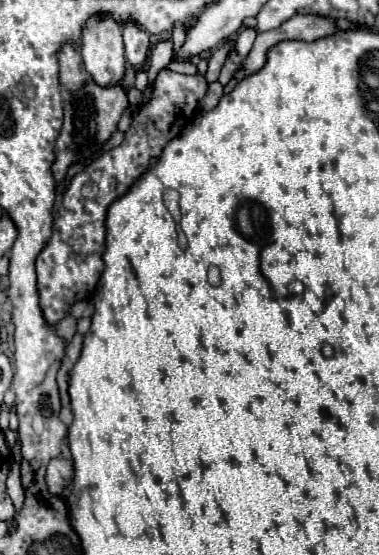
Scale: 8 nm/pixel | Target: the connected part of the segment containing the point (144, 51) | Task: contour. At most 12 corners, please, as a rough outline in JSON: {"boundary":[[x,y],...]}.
{"boundary":[[136,24],[122,26],[126,60],[148,68],[150,38]]}

